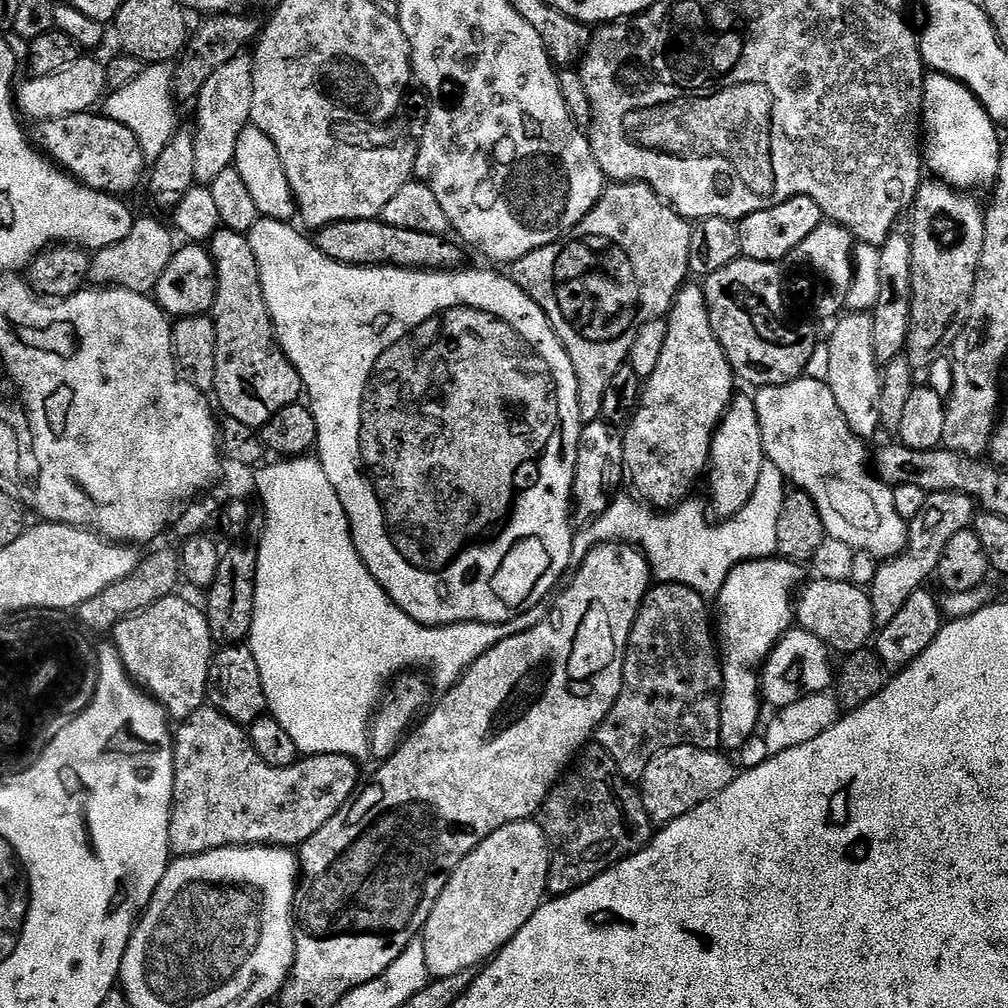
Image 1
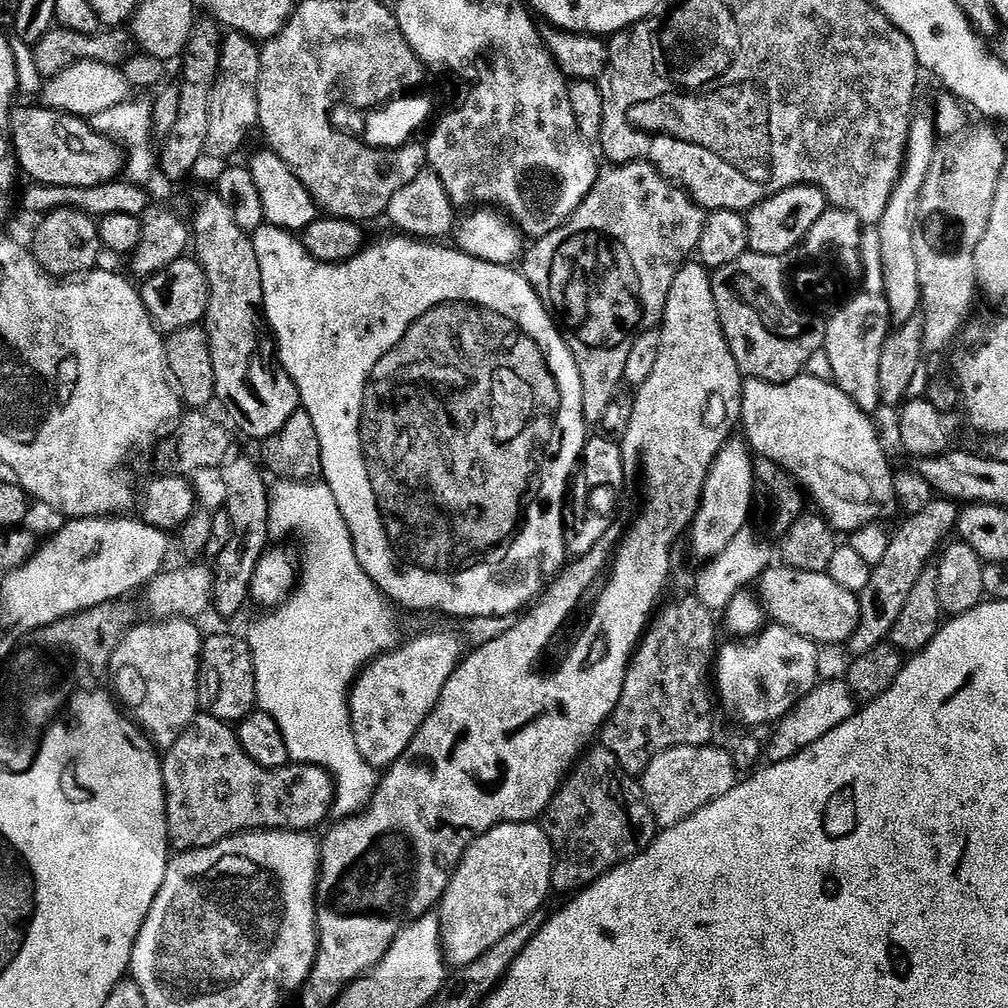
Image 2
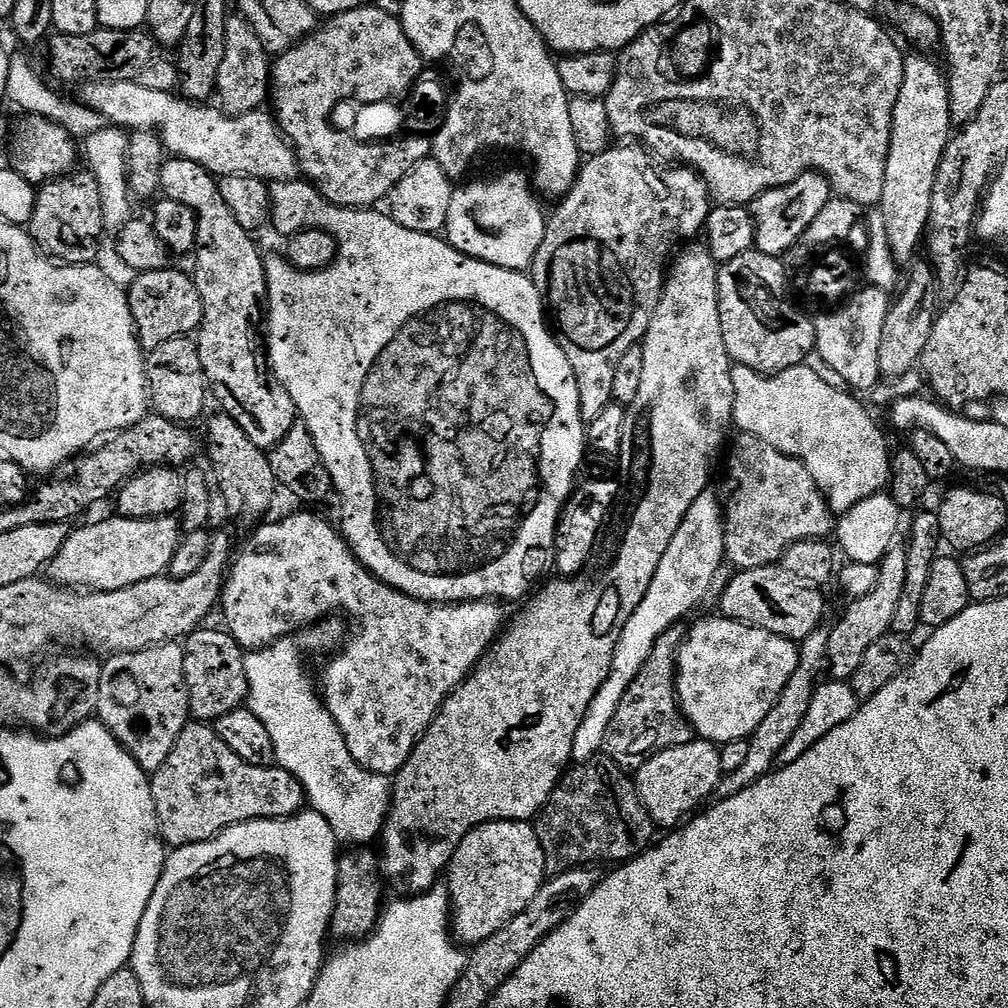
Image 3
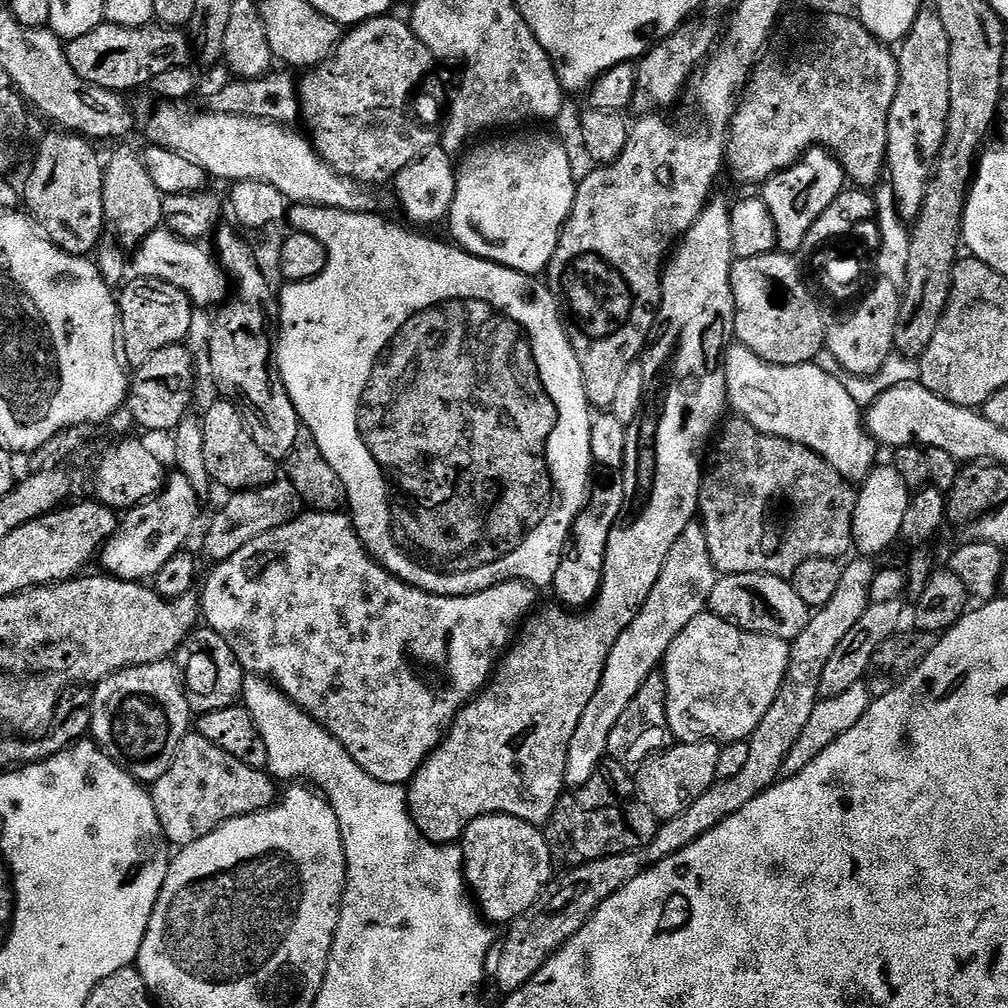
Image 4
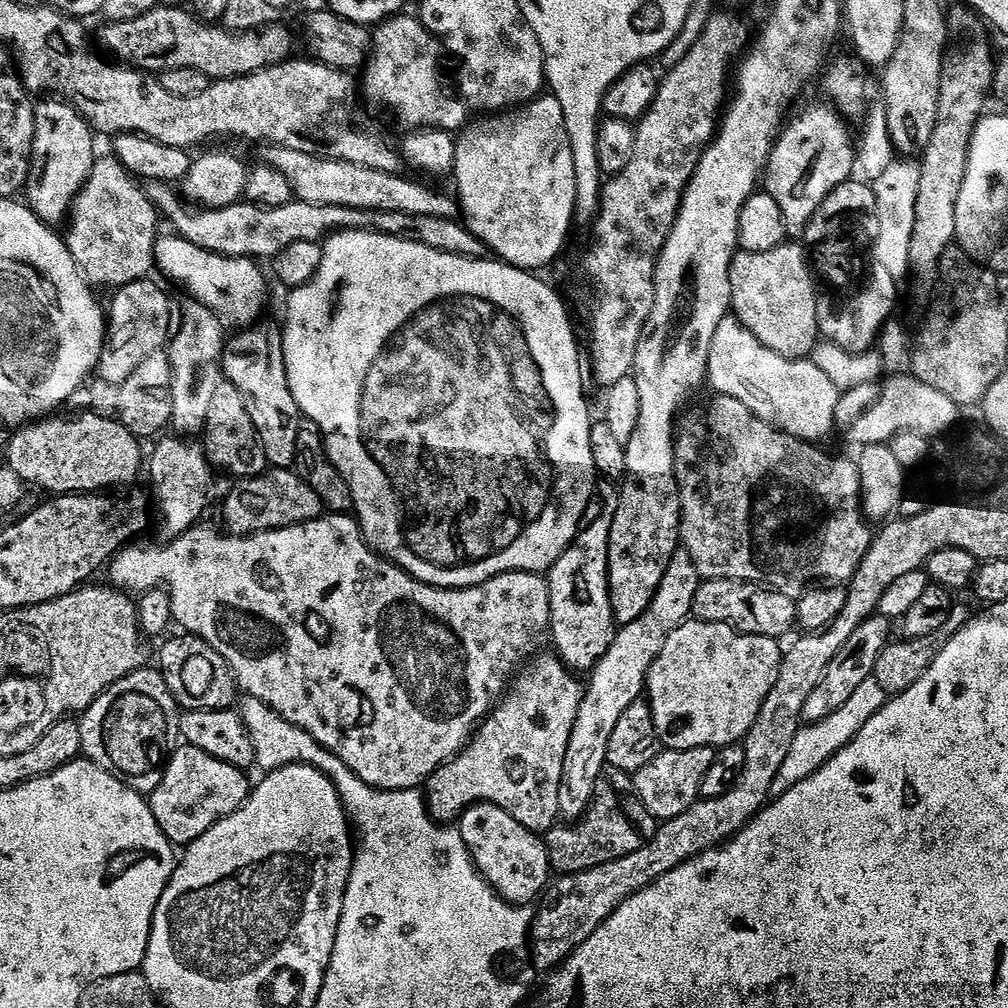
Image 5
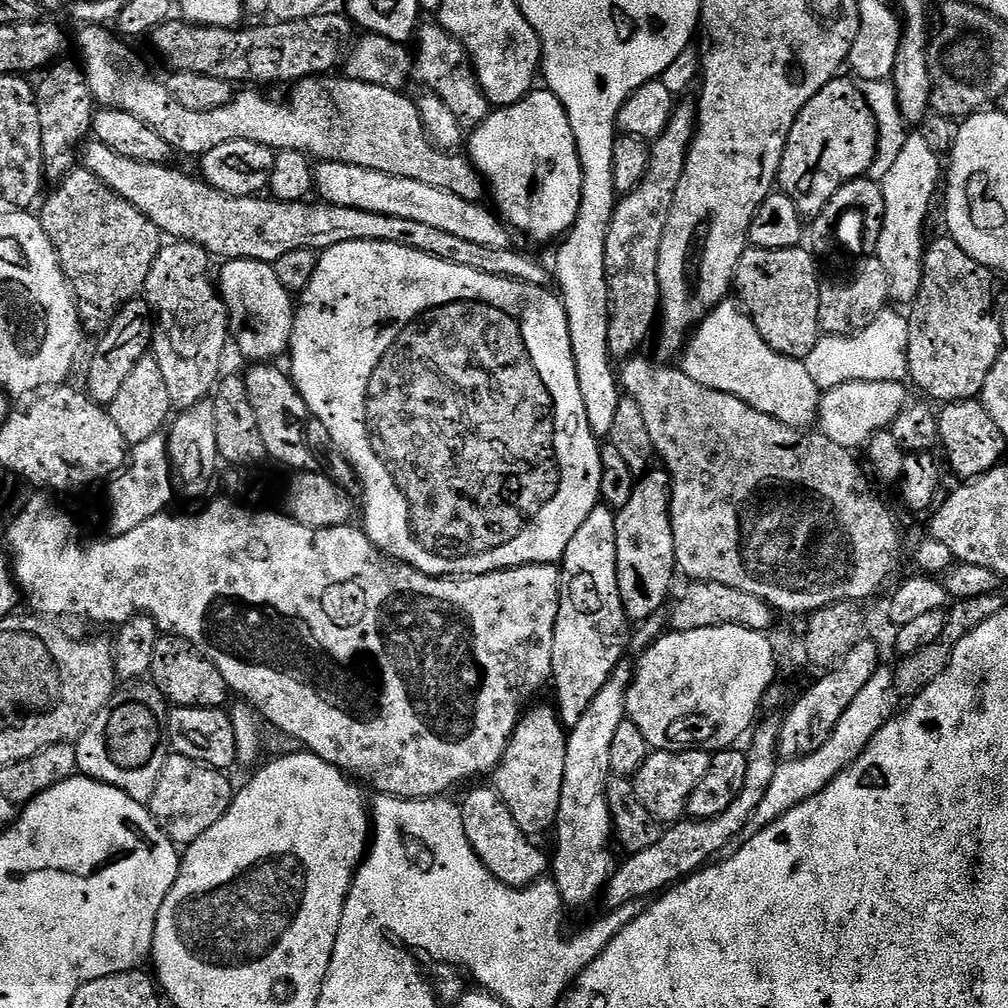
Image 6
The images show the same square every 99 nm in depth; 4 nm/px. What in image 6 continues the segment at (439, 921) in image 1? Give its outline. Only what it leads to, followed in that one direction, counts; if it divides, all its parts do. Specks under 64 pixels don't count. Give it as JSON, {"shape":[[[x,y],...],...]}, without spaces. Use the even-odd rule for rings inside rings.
{"shape":[[[476,788],[468,792],[460,804],[460,817],[466,838],[476,857],[490,870],[498,882],[511,888],[527,888],[545,875],[550,860],[535,848],[533,841],[514,822],[508,805],[500,799],[499,792],[488,788]]]}

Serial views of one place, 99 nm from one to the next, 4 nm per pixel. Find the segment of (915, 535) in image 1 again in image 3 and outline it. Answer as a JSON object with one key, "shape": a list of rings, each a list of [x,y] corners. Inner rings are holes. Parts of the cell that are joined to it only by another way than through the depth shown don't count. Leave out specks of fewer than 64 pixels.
{"shape":[[[893,546],[885,554],[878,567],[878,584],[870,594],[859,596],[857,600],[848,604],[844,617],[840,620],[840,625],[836,629],[828,632],[828,659],[827,667],[832,668],[831,679],[851,681],[852,676],[862,666],[862,658],[878,638],[889,635],[892,632],[894,622],[894,610],[898,610],[898,601],[902,599],[904,593],[904,583],[906,582],[906,558],[907,551],[903,547]]]}

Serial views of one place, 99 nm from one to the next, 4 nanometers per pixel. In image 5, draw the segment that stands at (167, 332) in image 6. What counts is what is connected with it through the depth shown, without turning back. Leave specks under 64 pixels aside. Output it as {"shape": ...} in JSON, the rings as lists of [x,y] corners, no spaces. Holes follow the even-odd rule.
{"shape":[[[188,298],[185,301],[181,308],[179,305],[178,327],[166,349],[172,371],[170,428],[173,433],[181,437],[194,438],[203,433],[210,397],[214,395],[214,386],[218,386],[218,382],[222,379],[226,329],[211,310],[204,308],[194,299]]]}

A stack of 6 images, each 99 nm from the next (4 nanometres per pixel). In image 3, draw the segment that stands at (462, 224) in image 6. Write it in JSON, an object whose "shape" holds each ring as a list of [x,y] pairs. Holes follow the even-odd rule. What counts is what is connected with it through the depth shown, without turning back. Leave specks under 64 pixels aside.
{"shape":[[[103,80],[84,84],[82,91],[82,103],[104,115],[109,125],[136,134],[156,133],[173,157],[198,162],[217,178],[256,176],[265,182],[297,179],[298,161],[293,145],[280,131],[271,111],[257,110],[229,116],[219,107],[208,108],[212,106],[204,102],[185,100],[162,90],[146,90],[146,86],[136,80]]]}

